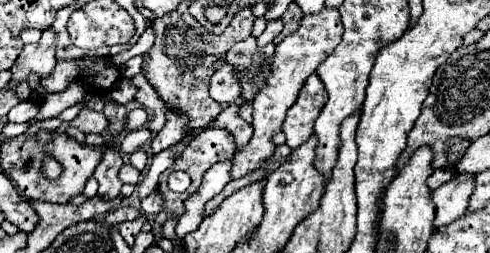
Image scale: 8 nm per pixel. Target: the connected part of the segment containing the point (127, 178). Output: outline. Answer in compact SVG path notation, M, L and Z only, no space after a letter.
M124 165L124 167L120 169L120 181L122 181L122 183L130 183L130 185L138 185L140 173L138 173L132 165Z

